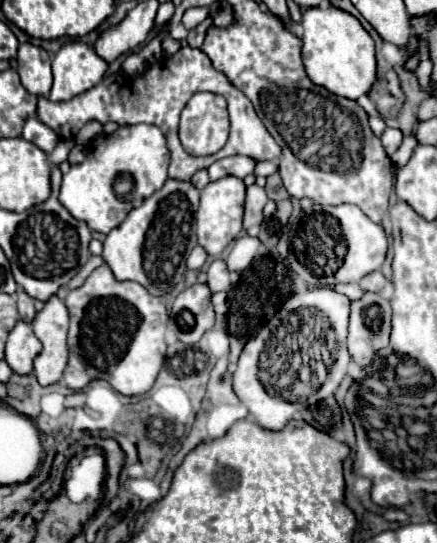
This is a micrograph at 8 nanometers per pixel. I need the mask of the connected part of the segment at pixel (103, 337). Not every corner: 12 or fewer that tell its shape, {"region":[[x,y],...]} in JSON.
{"region":[[107,265],[65,297],[63,383],[147,393],[165,297]]}

